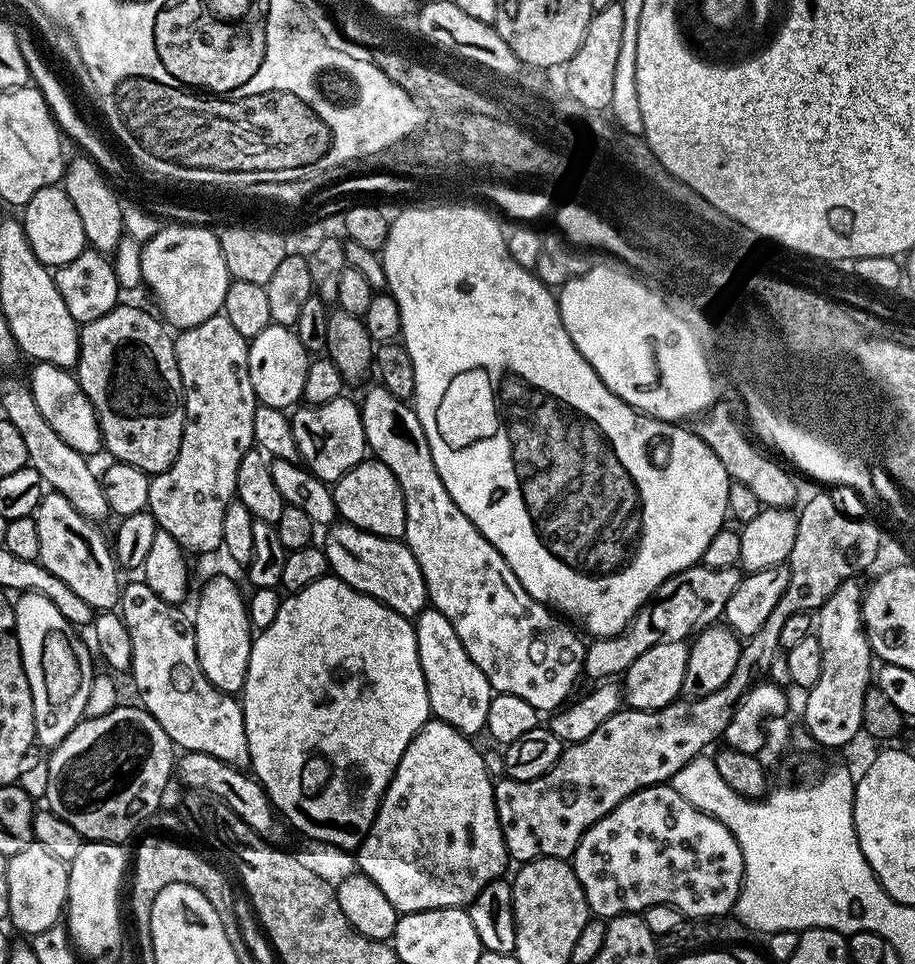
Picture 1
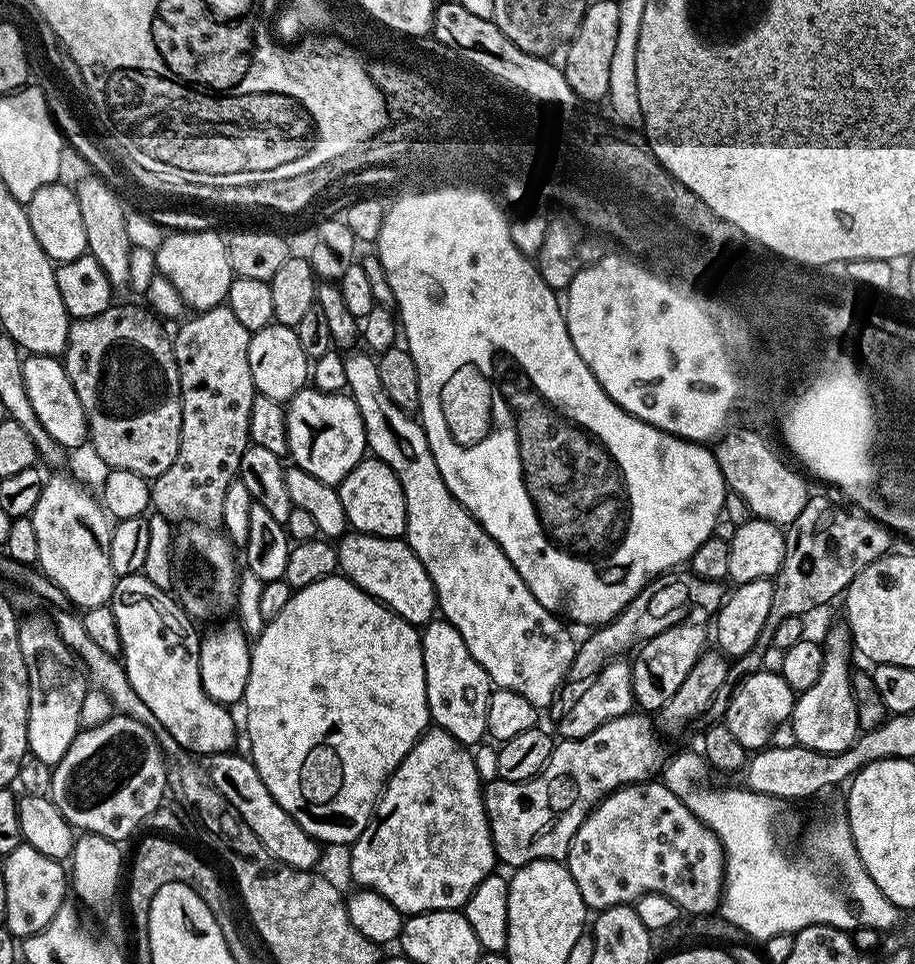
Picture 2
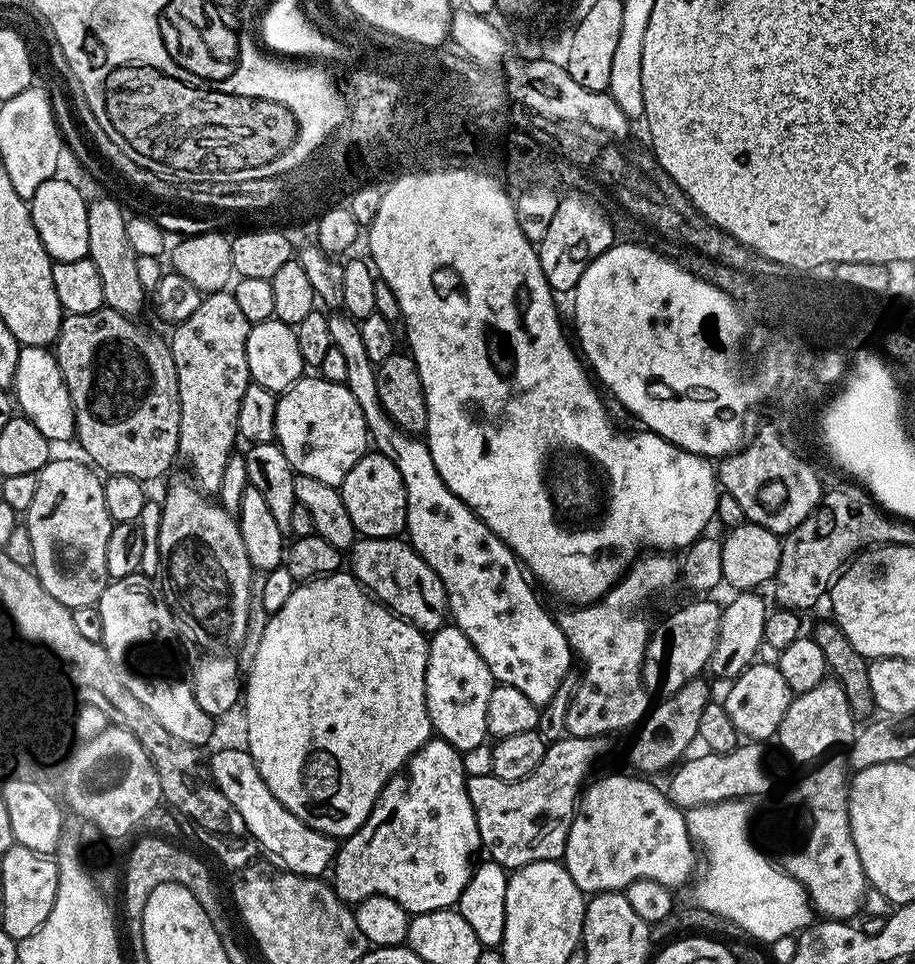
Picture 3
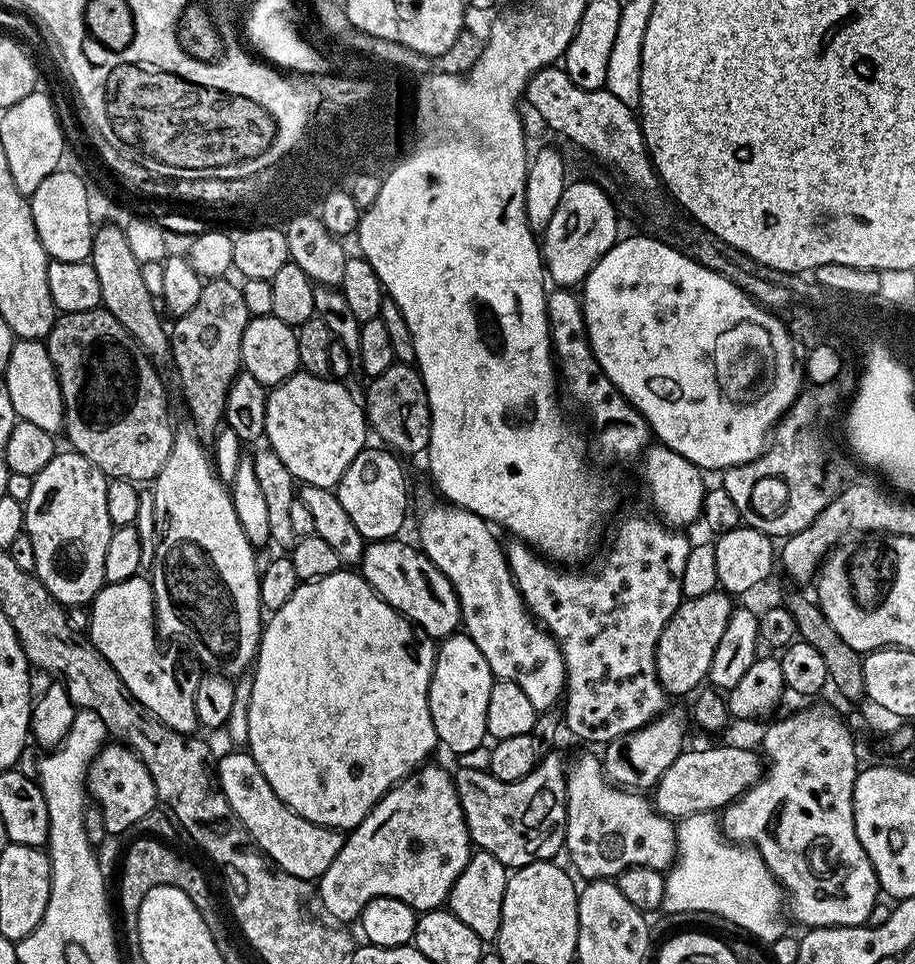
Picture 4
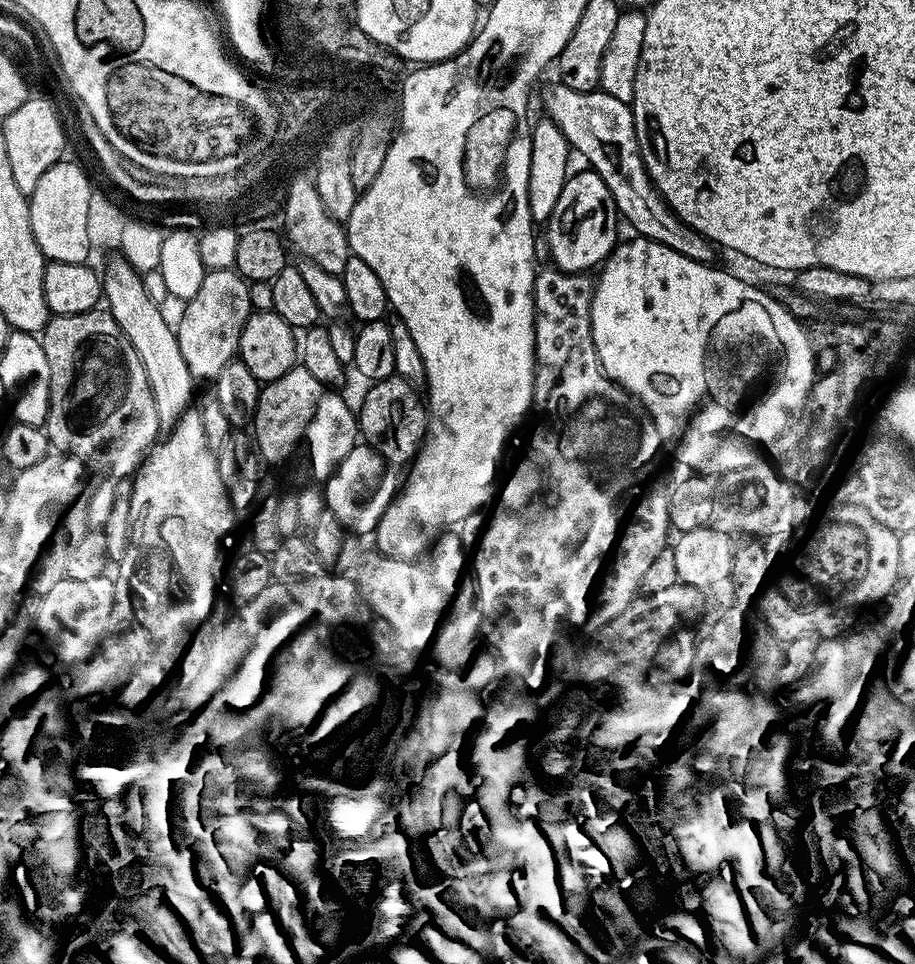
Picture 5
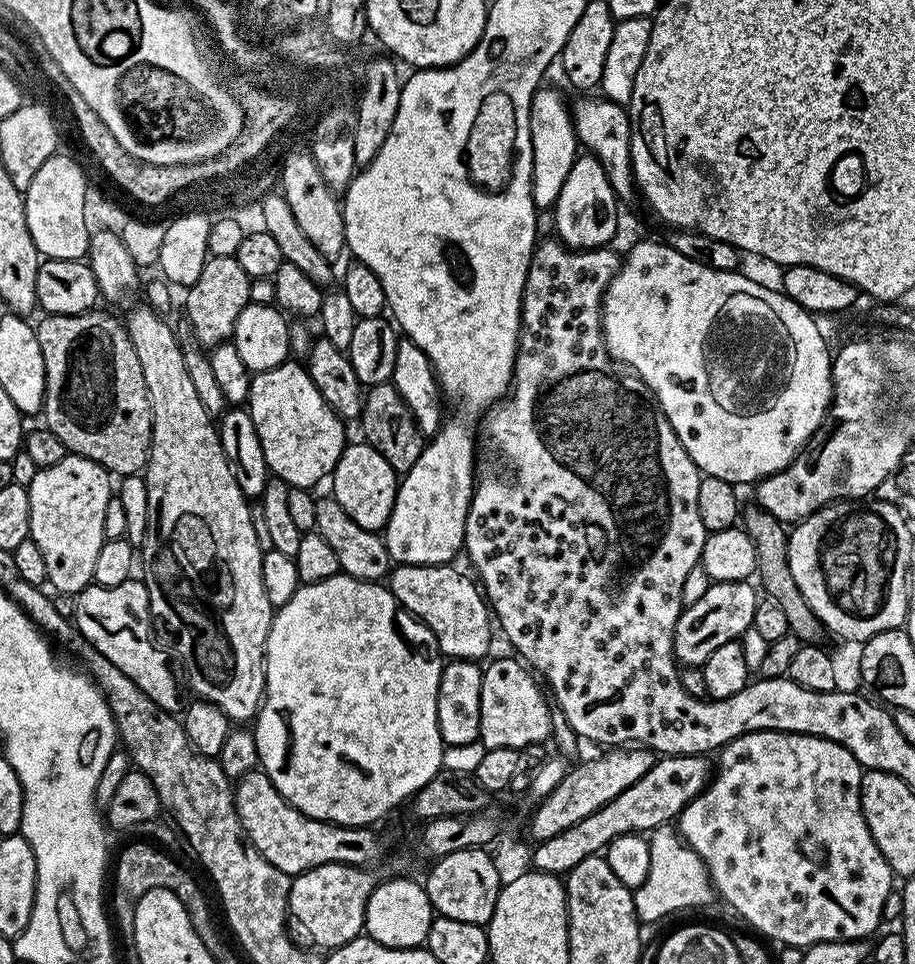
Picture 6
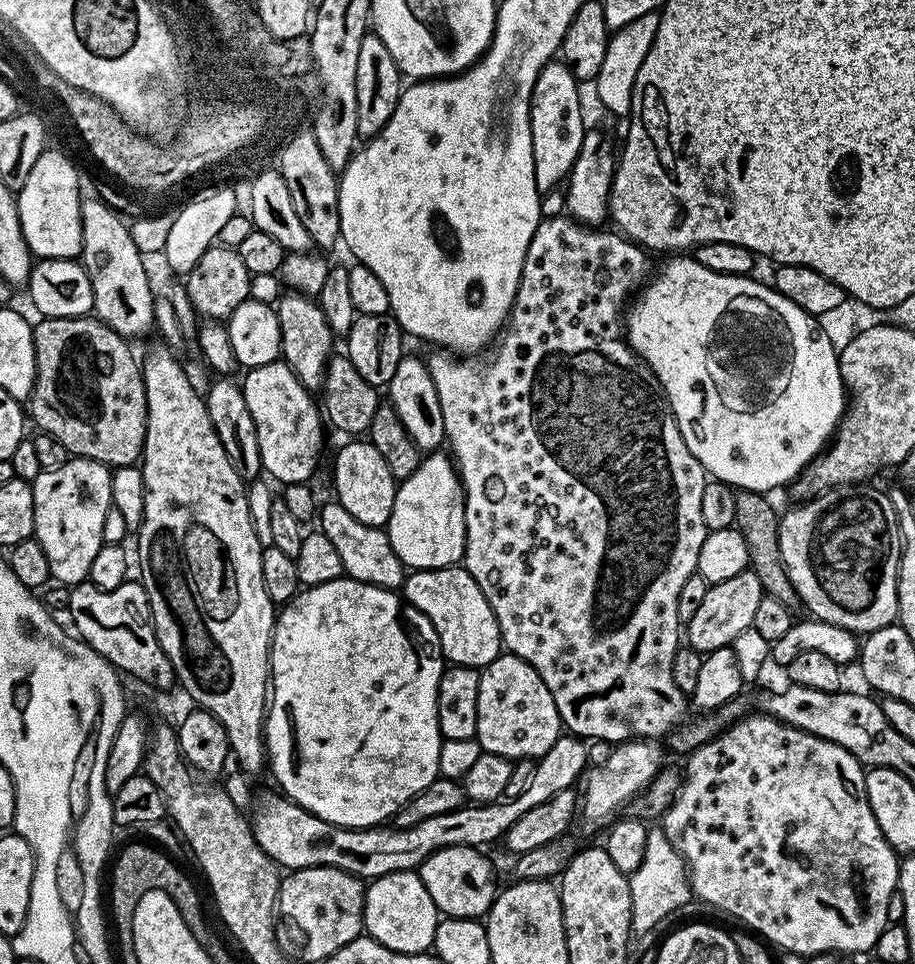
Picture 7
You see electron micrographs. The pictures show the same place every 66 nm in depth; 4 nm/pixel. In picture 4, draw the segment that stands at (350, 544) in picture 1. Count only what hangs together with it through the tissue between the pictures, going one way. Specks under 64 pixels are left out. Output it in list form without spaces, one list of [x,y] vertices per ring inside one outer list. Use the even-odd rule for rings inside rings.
[[[403,539],[373,540],[364,549],[358,565],[364,581],[371,586],[394,611],[406,617],[425,637],[451,636],[461,627],[460,603],[454,586],[430,562],[419,547],[403,544]]]

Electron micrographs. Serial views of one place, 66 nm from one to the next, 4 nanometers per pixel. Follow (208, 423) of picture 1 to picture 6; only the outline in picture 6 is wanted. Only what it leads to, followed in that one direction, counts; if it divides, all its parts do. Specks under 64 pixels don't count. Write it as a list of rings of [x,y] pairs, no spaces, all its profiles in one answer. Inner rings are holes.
[[[209,255],[202,266],[202,274],[198,274],[198,282],[187,289],[184,300],[183,315],[190,322],[196,341],[205,349],[211,350],[217,344],[231,341],[232,331],[238,322],[238,314],[250,303],[250,286],[252,280],[238,266],[235,256]]]

